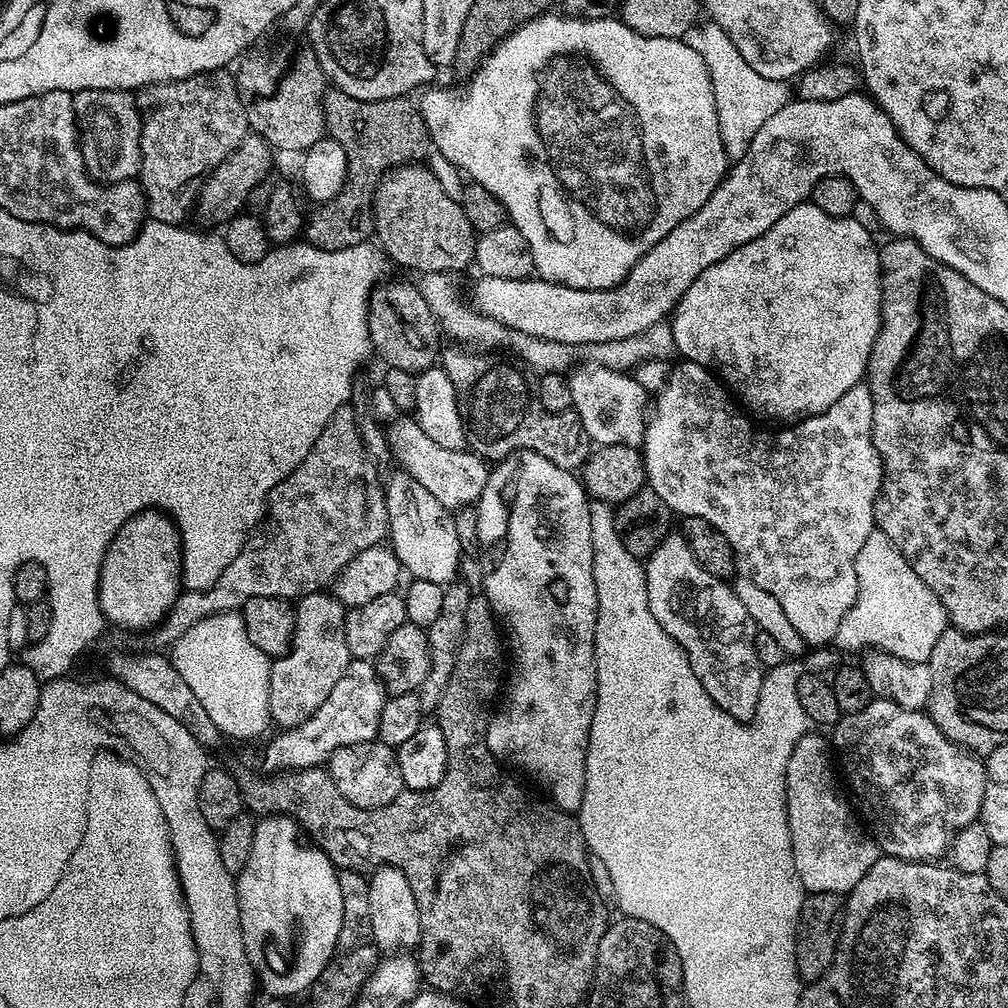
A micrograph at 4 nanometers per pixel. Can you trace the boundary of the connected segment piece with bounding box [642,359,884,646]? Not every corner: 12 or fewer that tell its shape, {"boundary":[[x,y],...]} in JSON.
{"boundary":[[681,359],[647,487],[706,518],[805,645],[856,600],[872,395],[755,428]]}

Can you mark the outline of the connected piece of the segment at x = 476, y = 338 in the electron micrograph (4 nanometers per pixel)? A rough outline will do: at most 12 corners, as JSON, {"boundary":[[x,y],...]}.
{"boundary":[[448,272],[422,291],[445,337],[473,350],[516,347],[537,373],[573,367],[573,345],[511,330],[456,297]]}

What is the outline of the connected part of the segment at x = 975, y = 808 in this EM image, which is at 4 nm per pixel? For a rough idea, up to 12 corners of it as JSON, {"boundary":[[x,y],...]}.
{"boundary":[[873,698],[831,729],[886,856],[932,862],[977,823],[984,760]]}

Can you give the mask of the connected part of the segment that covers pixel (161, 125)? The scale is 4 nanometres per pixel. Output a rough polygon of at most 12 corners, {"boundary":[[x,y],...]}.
{"boundary":[[223,68],[135,93],[147,215],[183,225],[250,129]]}

